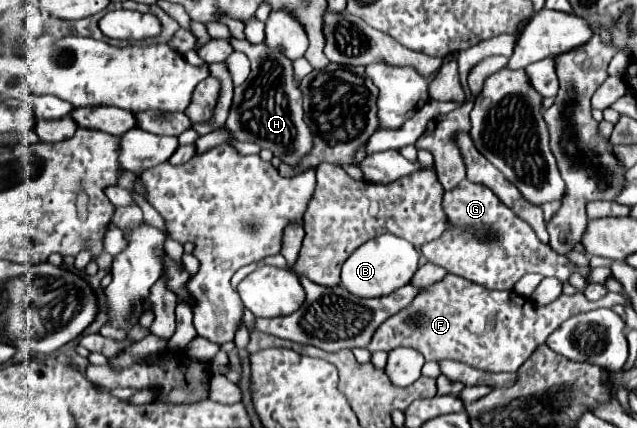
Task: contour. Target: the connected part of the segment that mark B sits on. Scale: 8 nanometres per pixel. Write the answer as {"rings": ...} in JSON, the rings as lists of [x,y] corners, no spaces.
{"rings":[[[381,234],[363,246],[359,246],[343,264],[341,284],[355,296],[377,298],[395,292],[397,288],[409,284],[411,276],[419,268],[419,252],[403,238],[393,234]]]}

